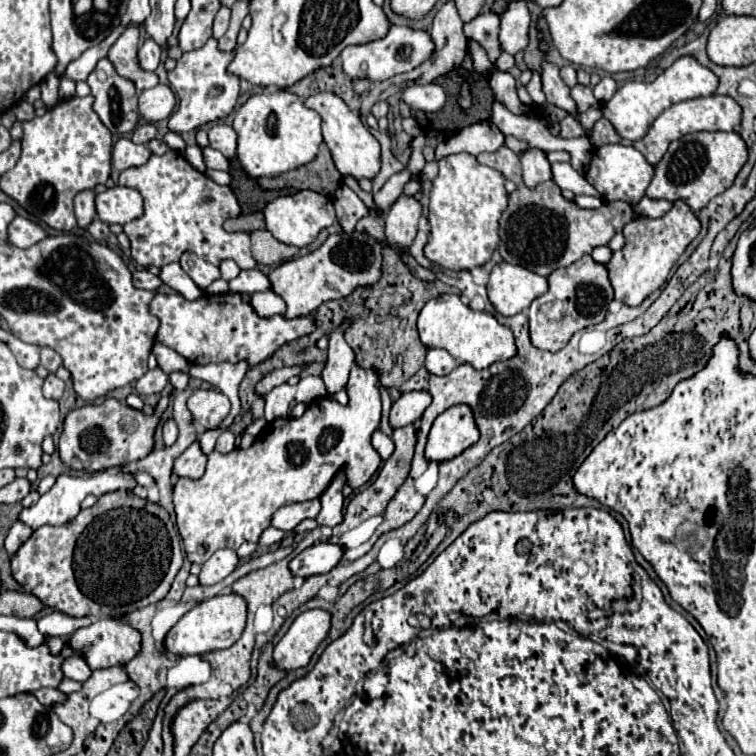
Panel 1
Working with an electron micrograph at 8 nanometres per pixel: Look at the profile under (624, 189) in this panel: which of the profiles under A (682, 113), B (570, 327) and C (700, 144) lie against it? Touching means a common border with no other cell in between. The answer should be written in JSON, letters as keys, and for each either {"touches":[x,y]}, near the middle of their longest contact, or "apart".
{"A":{"touches":[642,155]},"B":"apart","C":{"touches":[650,182]}}

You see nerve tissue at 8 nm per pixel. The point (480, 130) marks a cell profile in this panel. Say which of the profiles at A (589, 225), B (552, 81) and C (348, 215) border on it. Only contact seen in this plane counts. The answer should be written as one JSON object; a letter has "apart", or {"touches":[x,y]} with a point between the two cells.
{"A":{"touches":[490,151]},"B":"apart","C":"apart"}

